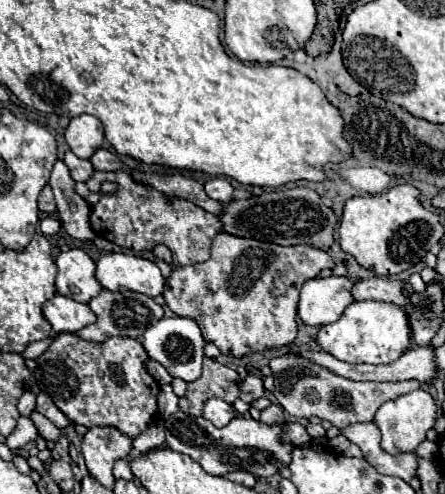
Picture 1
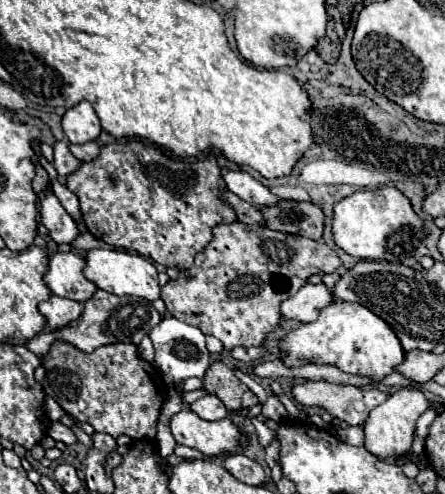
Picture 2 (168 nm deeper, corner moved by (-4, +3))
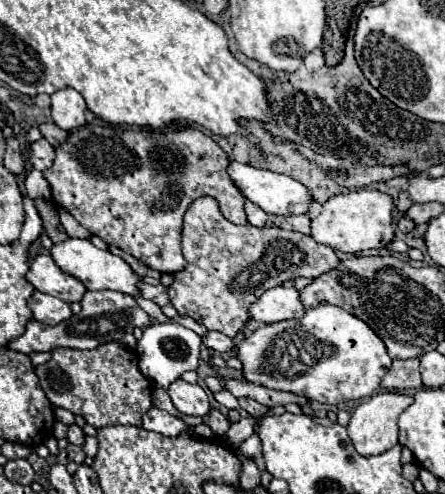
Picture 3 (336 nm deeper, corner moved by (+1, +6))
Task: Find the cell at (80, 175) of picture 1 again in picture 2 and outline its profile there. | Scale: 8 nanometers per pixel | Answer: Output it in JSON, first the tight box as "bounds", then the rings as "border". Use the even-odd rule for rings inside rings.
{"bounds":[53,140,81,176],"border":[[[65,140],[55,142],[53,150],[55,150],[55,164],[53,166],[59,172],[59,176],[69,176],[81,166],[81,160],[77,160],[69,150],[69,142],[65,142]]]}

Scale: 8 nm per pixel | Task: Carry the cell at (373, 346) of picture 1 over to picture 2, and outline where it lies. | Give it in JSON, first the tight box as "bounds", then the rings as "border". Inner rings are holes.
{"bounds":[279,302,403,378],"border":[[[335,302],[323,308],[319,314],[319,320],[311,324],[303,324],[297,330],[291,330],[283,342],[279,358],[287,366],[297,364],[331,364],[337,366],[343,372],[359,374],[359,376],[371,376],[371,378],[383,378],[393,372],[395,364],[403,360],[403,348],[393,332],[393,328],[375,312],[369,308],[357,304],[357,302]]]}

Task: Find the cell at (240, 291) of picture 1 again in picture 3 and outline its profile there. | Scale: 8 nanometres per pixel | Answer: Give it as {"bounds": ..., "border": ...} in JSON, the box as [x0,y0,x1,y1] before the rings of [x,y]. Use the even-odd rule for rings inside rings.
{"bounds":[168,195,340,337],"border":[[[208,195],[194,199],[184,215],[182,253],[188,265],[174,275],[174,283],[168,289],[172,305],[180,315],[190,315],[208,329],[228,337],[236,337],[244,329],[244,323],[250,319],[246,305],[258,301],[266,289],[296,277],[312,277],[310,273],[320,277],[340,263],[330,247],[316,243],[310,235],[280,227],[258,229],[230,223],[220,213],[218,201]]]}

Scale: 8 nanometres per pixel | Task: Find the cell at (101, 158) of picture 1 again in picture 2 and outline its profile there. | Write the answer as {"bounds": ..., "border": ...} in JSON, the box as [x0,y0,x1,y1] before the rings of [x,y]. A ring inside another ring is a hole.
{"bounds":[69,142,101,162],"border":[[[87,142],[87,144],[81,144],[81,146],[79,144],[69,144],[69,148],[71,148],[73,156],[77,156],[81,162],[91,162],[101,152],[101,146],[97,142]]]}

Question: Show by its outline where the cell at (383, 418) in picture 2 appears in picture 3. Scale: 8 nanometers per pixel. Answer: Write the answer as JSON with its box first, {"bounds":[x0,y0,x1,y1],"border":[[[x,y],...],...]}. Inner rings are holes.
{"bounds":[348,393,414,457],"border":[[[378,393],[374,397],[370,397],[366,403],[358,405],[348,423],[348,435],[354,443],[354,449],[362,457],[380,455],[384,451],[392,449],[398,443],[398,415],[408,405],[412,405],[412,401],[414,399],[410,395],[402,395],[402,393]]]}

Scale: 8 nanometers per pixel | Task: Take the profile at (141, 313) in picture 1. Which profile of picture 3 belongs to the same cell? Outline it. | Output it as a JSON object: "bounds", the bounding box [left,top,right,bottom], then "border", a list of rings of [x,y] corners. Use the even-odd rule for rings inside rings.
{"bounds":[8,291,150,355],"border":[[[86,291],[82,299],[82,311],[78,315],[72,315],[68,321],[62,321],[54,327],[42,325],[38,321],[28,321],[26,331],[8,343],[8,349],[32,355],[40,351],[52,351],[56,347],[70,347],[70,349],[94,349],[108,341],[118,341],[122,333],[132,333],[134,327],[146,327],[150,325],[150,317],[144,309],[138,307],[138,303],[124,293],[118,291]]]}

